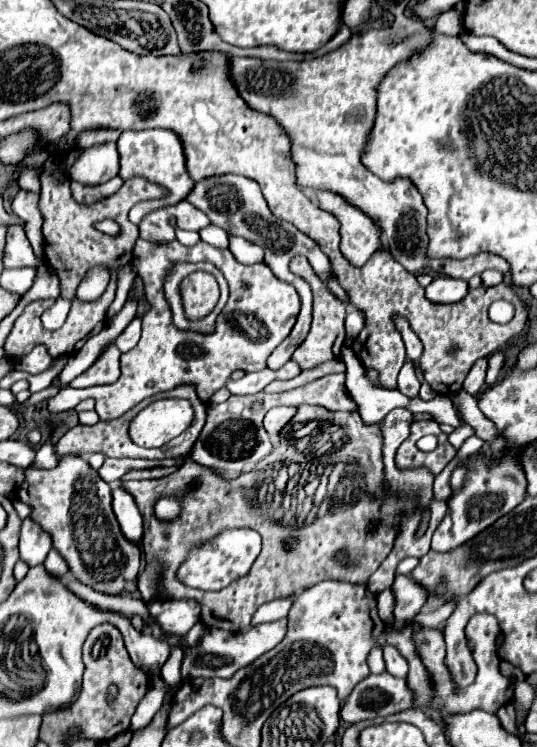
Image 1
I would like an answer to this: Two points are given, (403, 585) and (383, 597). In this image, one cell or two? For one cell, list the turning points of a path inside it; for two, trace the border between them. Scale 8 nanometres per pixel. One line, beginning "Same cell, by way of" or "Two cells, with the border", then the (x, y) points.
Two cells, with the border (392, 587), (392, 590), (394, 591), (394, 596), (396, 597), (396, 607), (394, 608), (396, 624)

